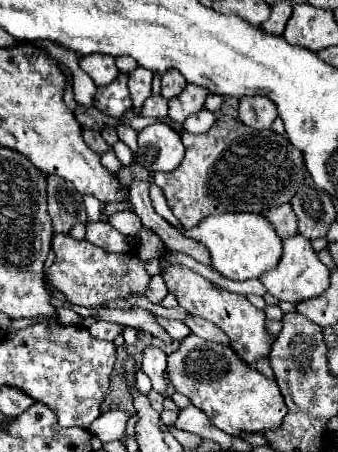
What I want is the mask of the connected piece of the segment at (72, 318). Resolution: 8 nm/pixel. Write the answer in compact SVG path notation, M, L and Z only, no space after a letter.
M58 306L58 316L60 316L60 324L82 324L82 318L66 306Z

